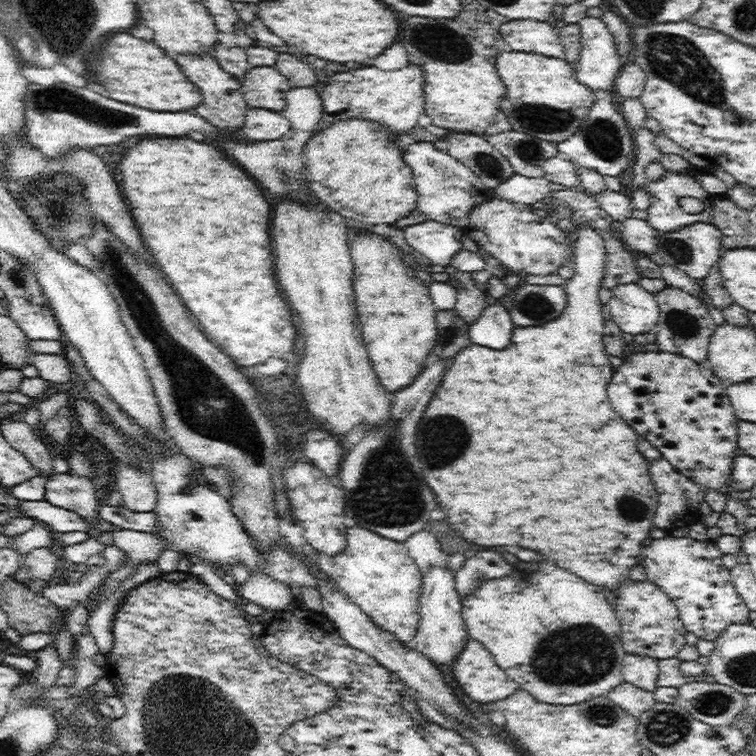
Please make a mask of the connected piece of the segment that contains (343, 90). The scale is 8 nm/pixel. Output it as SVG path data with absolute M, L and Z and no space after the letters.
M412 62L404 68L390 72L378 70L374 66L340 72L319 93L322 95L325 111L322 129L334 121L347 119L346 116L356 116L382 123L390 128L388 131L394 132L394 136L402 136L410 132L416 126L418 116L424 114L424 74L422 68Z

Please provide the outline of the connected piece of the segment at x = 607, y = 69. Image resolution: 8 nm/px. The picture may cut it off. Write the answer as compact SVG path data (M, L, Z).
M587 15L577 23L581 28L581 51L576 78L592 90L612 90L626 60L618 53L608 25L602 17Z

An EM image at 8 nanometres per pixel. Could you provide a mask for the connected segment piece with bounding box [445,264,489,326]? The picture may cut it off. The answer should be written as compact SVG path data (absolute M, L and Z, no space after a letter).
M451 264L445 266L446 272L450 277L454 277L458 282L458 300L454 306L455 310L462 318L462 321L472 325L478 321L483 314L484 308L489 304L486 301L486 291L481 290L476 281L470 276L470 272L456 270Z

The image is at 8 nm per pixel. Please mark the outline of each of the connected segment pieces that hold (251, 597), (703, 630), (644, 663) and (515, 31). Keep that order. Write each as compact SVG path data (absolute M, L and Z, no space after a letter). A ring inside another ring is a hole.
M252 571L246 582L236 586L239 599L246 599L263 609L280 612L294 600L290 587L272 577L264 571Z
M669 533L652 540L650 546L644 548L640 563L647 579L657 584L674 601L686 630L702 640L716 640L730 624L752 622L748 617L751 610L734 587L731 570L722 563L722 555L714 542L700 542Z
M627 653L623 660L622 674L624 681L653 692L657 687L659 659Z
M521 19L502 23L499 28L502 38L514 52L530 52L554 58L565 58L558 29L547 21Z

